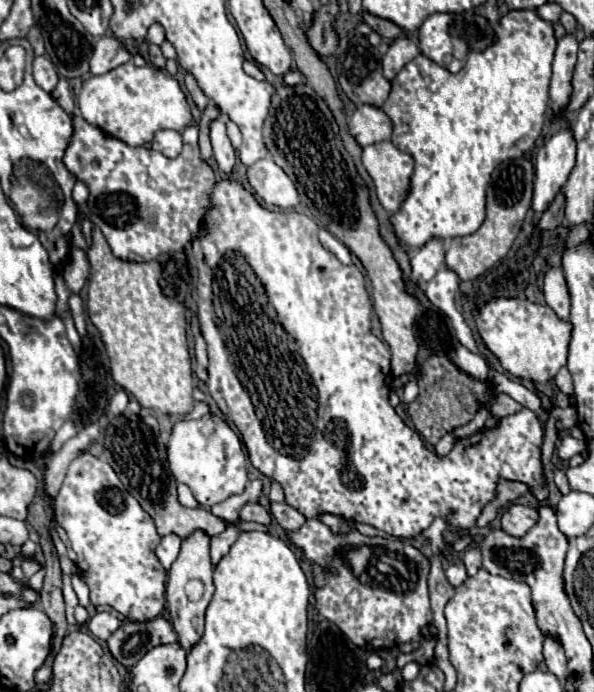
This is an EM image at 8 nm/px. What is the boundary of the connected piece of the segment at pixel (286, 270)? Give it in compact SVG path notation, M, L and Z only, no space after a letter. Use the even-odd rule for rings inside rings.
M222 178L212 194L212 204L214 208L208 212L208 228L206 234L194 240L194 254L198 260L198 318L200 318L200 330L202 336L206 340L206 350L208 350L208 392L210 396L216 400L216 404L220 406L220 410L224 412L226 420L230 424L234 424L236 428L240 428L242 432L242 440L246 444L250 462L254 464L254 468L258 468L262 474L266 474L268 478L274 478L282 484L284 494L286 494L286 504L292 506L292 502L300 502L294 504L294 508L298 512L302 512L306 518L318 516L318 514L336 514L342 516L346 520L352 522L364 522L370 524L378 530L388 532L390 536L396 538L414 538L416 534L420 534L422 530L426 530L434 518L450 518L450 524L454 530L470 530L476 526L476 518L480 516L482 508L494 498L494 490L496 490L496 482L498 478L506 478L506 480L520 480L526 482L528 488L534 492L534 496L540 502L546 502L548 498L548 490L544 486L544 478L542 478L542 464L540 464L540 422L536 418L536 414L528 408L522 408L522 412L516 412L512 416L506 416L500 420L500 424L496 428L484 428L468 438L462 438L456 442L456 446L452 448L452 452L444 458L436 456L434 452L430 452L426 448L426 444L422 442L422 438L418 436L416 430L408 428L402 418L394 412L394 408L388 402L388 394L390 394L390 386L392 386L392 372L390 372L390 350L388 344L384 340L380 340L378 336L374 336L370 332L372 328L372 302L370 296L366 292L366 280L362 270L356 264L342 264L332 252L328 252L320 240L318 240L318 224L308 218L306 214L294 212L294 210L268 210L264 208L250 190L246 190L238 180L232 178ZM242 344L248 344L248 352L244 352ZM230 348L234 348L234 354L252 354L254 364L258 364L258 376L254 380L256 384L256 392L252 396L252 392L248 392L248 388L242 388L242 382L236 376L234 370L234 362L230 358Z

